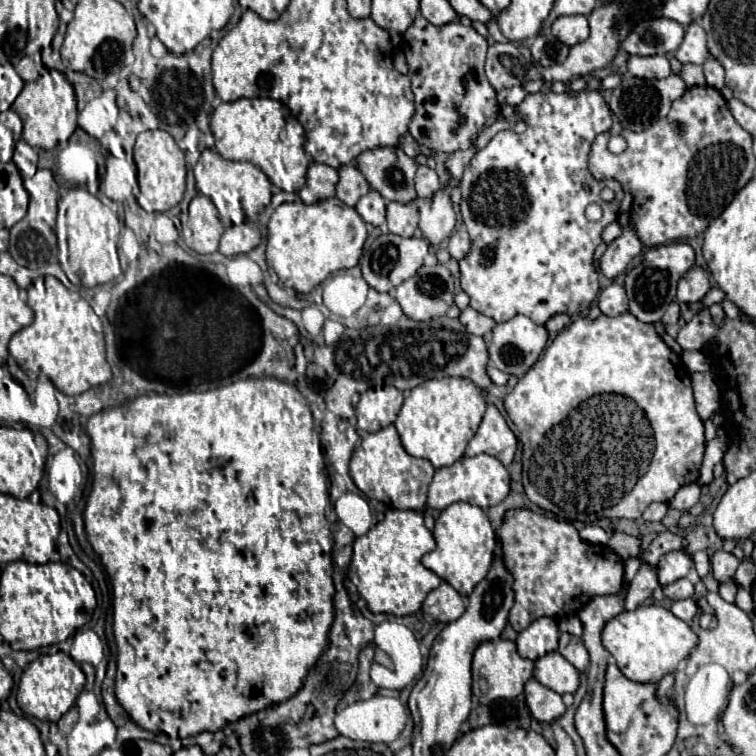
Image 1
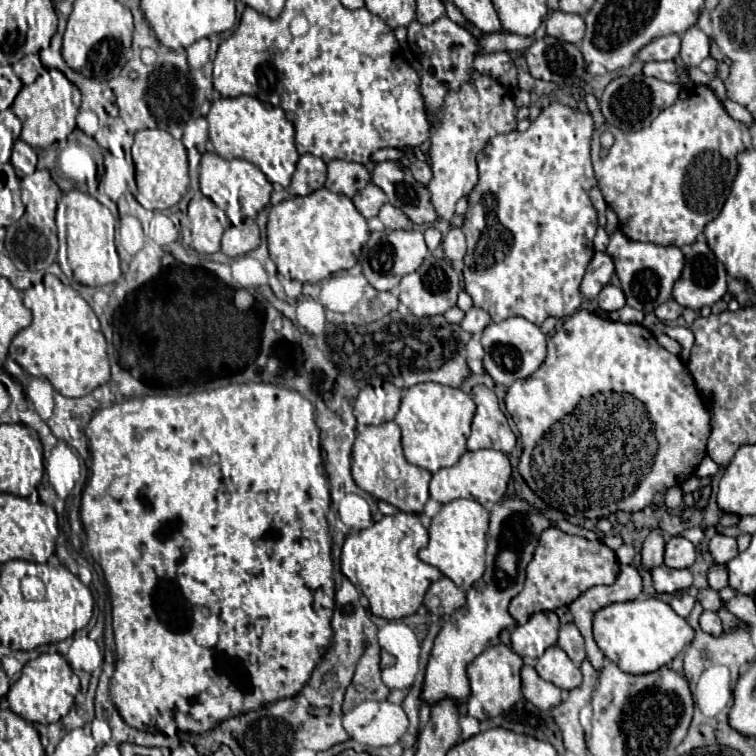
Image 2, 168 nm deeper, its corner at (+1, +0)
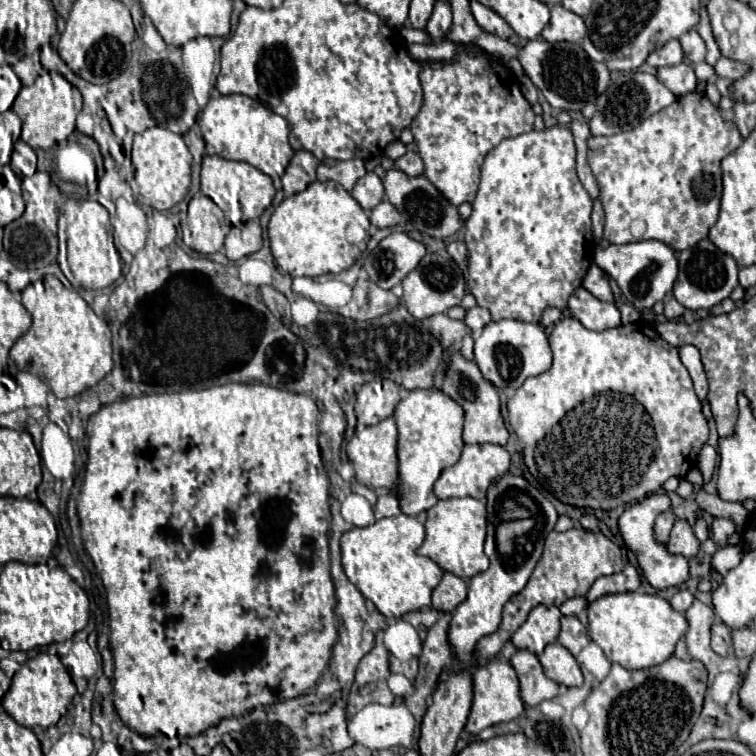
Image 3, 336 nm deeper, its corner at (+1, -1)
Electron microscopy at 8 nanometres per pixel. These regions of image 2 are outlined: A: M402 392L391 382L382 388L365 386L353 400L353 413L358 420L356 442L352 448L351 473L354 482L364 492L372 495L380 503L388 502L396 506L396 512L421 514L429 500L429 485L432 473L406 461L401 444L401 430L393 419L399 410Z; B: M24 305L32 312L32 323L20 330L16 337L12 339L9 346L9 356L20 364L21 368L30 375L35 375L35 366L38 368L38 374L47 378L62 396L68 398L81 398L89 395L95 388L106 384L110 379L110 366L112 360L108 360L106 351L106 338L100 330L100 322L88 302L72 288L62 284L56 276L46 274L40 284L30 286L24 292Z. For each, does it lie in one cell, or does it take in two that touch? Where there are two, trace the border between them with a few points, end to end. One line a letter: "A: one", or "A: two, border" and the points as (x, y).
A: two, border (392, 421), (388, 420), (375, 424), (357, 424)
B: one

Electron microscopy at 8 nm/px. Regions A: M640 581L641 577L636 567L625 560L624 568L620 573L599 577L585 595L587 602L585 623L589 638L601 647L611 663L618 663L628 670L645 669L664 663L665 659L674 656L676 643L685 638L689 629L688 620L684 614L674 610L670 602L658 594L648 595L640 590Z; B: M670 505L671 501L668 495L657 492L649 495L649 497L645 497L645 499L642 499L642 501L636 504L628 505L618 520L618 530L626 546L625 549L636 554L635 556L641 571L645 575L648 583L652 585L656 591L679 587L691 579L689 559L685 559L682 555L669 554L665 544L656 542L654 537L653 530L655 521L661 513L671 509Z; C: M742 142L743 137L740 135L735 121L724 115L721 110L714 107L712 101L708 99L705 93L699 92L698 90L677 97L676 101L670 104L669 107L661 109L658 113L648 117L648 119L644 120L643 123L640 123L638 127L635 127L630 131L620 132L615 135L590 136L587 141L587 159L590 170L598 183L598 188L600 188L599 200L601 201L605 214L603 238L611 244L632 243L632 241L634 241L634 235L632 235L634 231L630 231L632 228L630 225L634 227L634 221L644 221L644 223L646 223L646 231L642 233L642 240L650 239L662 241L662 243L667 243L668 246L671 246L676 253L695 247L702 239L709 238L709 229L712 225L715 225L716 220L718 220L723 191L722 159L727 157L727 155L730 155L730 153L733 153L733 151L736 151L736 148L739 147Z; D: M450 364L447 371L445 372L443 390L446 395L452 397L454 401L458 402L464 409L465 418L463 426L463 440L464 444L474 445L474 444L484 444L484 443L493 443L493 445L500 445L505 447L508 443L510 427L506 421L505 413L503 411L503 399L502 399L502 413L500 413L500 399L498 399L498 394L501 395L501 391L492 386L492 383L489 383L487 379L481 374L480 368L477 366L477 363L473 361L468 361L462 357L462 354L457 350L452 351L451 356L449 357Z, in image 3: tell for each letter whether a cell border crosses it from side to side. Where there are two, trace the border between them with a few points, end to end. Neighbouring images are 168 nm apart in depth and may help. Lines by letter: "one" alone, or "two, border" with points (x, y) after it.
A: two, border (640, 590), (604, 594), (587, 604)
B: one
C: one
D: one

